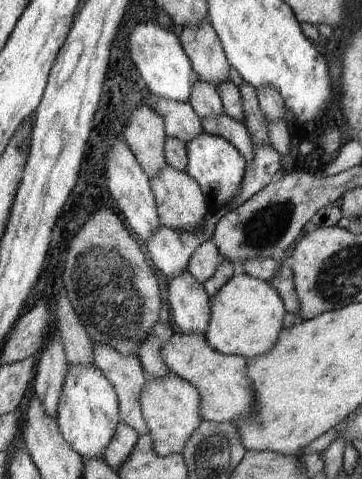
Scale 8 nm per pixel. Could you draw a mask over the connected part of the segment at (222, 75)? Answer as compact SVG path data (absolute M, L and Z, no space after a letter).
M208 20L197 27L183 27L178 38L198 78L214 86L230 81L230 64Z

